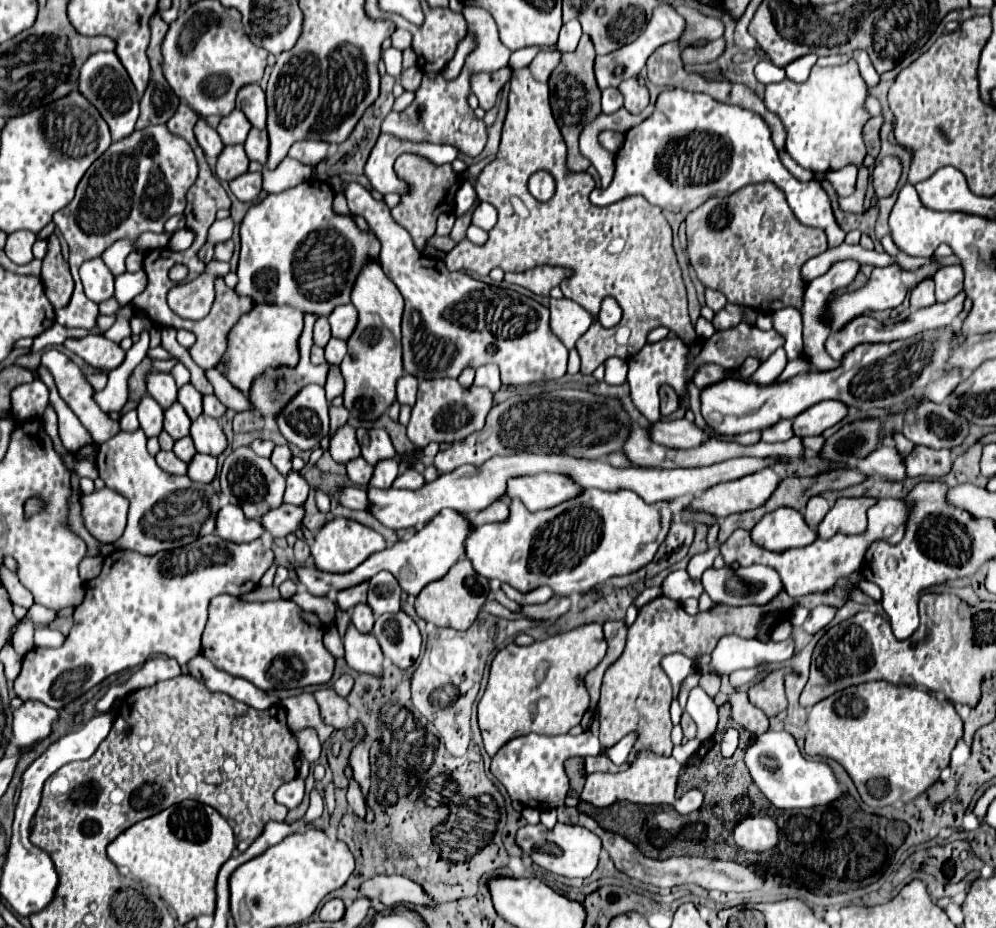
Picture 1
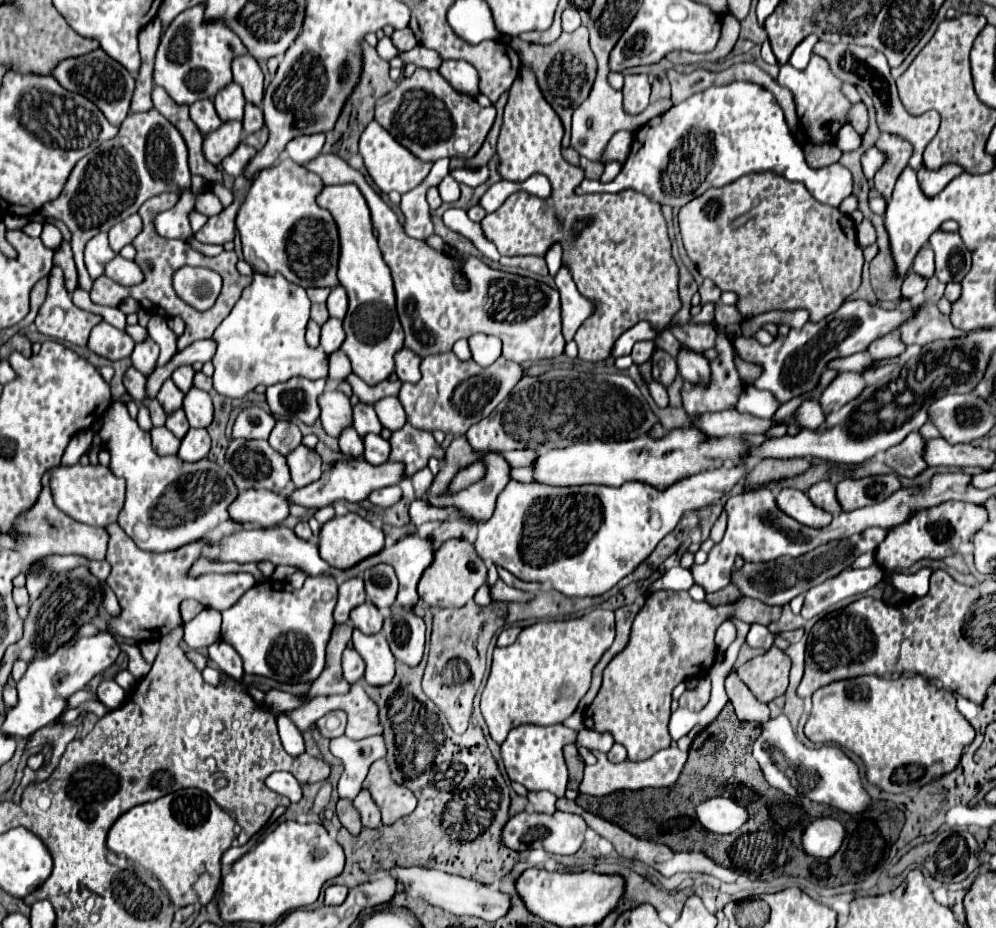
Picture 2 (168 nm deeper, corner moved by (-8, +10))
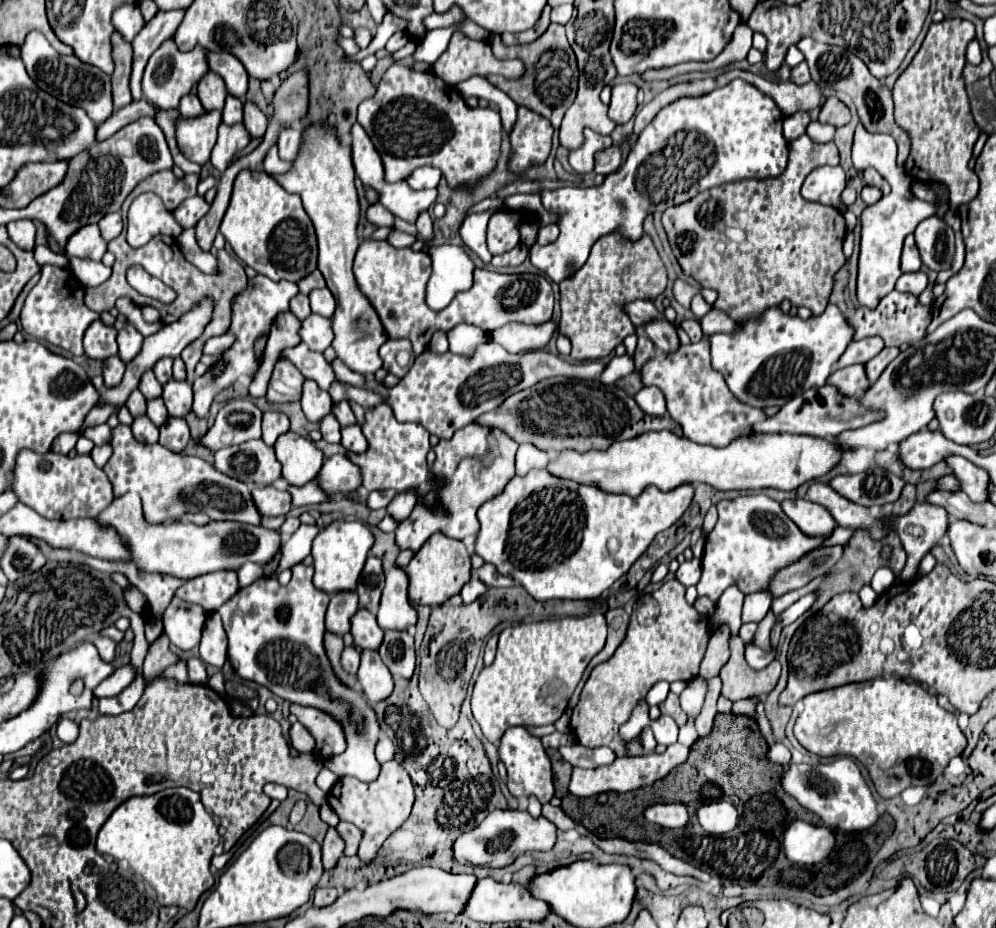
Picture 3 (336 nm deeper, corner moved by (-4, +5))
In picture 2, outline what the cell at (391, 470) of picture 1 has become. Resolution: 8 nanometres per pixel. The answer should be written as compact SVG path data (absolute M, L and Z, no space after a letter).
M367 434L365 442L365 460L369 464L385 464L389 460L389 442L377 434Z

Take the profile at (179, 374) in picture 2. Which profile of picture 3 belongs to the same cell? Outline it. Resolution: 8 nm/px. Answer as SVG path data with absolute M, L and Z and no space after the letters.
M163 357L161 361L157 361L157 365L153 365L153 373L155 373L159 383L167 383L173 377L171 365L173 365L173 359L169 359L169 357Z

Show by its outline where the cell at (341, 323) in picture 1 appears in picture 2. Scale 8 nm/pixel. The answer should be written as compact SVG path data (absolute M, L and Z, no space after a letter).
M337 286L331 290L329 300L327 300L327 308L329 308L331 318L339 318L339 320L345 318L345 312L349 308L349 298L347 298L347 292L343 286Z

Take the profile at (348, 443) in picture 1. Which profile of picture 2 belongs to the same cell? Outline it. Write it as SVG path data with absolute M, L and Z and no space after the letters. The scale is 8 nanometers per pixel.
M333 390L321 396L321 424L329 436L337 438L341 436L343 428L351 428L353 424L351 412L353 412L351 402L343 392Z

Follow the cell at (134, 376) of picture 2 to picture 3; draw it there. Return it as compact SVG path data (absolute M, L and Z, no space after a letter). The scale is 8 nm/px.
M107 357L103 361L103 379L107 387L119 385L123 373L125 373L125 363L119 357Z

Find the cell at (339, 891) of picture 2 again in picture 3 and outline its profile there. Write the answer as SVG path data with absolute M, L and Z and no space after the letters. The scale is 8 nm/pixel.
M331 887L317 889L315 895L313 895L313 905L315 905L315 907L327 907L327 905L331 905L337 897L339 897L337 889L331 889Z

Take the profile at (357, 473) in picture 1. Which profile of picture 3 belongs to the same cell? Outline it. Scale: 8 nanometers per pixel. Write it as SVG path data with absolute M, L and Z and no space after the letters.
M333 415L323 417L319 423L319 431L327 443L339 443L341 441L341 425Z

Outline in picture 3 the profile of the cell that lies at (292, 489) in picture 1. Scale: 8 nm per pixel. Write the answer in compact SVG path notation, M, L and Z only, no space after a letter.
M285 433L275 443L275 453L283 465L283 477L291 485L305 485L317 477L323 465L323 451L315 443L297 433Z

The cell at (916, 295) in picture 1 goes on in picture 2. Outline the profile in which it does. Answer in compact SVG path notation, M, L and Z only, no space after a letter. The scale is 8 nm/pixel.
M927 246L927 248L921 248L921 252L917 254L915 262L913 262L913 272L923 276L925 280L933 278L935 276L935 268L933 268L933 250Z

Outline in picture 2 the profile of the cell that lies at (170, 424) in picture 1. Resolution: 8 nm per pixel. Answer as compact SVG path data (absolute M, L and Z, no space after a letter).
M165 380L163 388L161 388L159 394L157 394L157 400L159 400L159 404L165 408L165 412L169 414L169 412L177 412L177 408L181 408L183 396L185 396L185 394L173 384L173 380Z

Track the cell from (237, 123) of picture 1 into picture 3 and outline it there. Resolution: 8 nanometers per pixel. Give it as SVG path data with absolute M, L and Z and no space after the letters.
M209 71L209 73L205 73L205 77L201 77L201 83L197 83L197 95L205 109L221 111L225 97L227 97L225 83L221 81L221 77L217 77L217 73Z

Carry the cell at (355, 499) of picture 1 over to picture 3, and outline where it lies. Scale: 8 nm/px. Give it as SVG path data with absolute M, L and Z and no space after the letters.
M389 489L389 491L373 491L373 493L369 493L367 507L369 509L383 509L383 507L387 507L393 501L395 495L397 493L393 493L393 489Z

